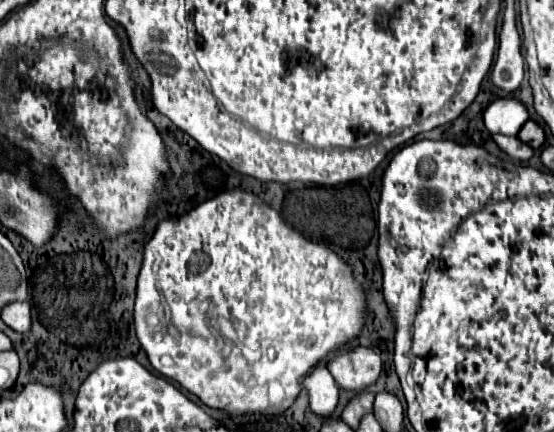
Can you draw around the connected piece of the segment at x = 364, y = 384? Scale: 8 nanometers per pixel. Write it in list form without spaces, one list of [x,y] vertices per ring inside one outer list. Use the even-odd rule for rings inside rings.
[[[371,348],[341,350],[327,364],[337,386],[347,392],[361,392],[377,382],[381,374],[381,358]]]

